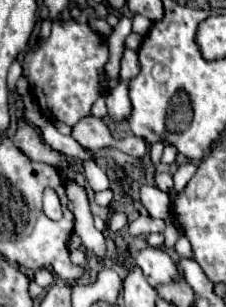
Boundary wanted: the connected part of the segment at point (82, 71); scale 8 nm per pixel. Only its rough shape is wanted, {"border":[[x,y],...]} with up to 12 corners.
{"border":[[75,19],[23,61],[43,115],[75,125],[99,97],[107,41]]}

